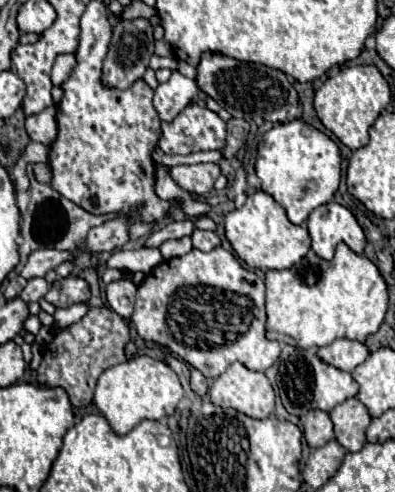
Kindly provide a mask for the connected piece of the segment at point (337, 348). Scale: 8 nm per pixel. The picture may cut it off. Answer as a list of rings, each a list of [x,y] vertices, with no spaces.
[[[337,339],[331,345],[317,349],[317,357],[321,361],[325,361],[345,373],[351,373],[357,365],[361,365],[367,359],[367,355],[369,355],[367,347],[363,343],[351,341],[351,339]]]

